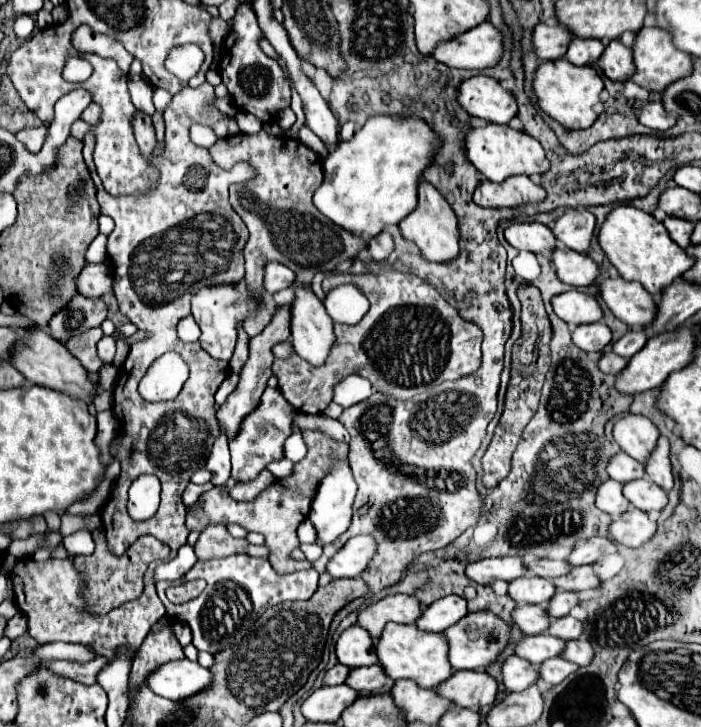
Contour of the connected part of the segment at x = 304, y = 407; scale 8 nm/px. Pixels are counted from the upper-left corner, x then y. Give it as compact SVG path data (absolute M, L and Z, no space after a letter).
M382 270L380 274L340 274L330 272L324 282L322 290L328 294L332 288L340 284L354 284L360 288L360 292L370 300L370 310L366 312L364 320L358 324L334 324L336 342L322 366L312 366L306 360L302 360L298 354L292 354L284 360L274 360L272 372L278 378L278 388L282 390L284 398L304 414L322 414L322 410L332 400L332 386L342 380L348 374L360 374L372 382L372 386L386 394L394 396L396 400L410 400L416 394L422 394L444 380L458 380L462 376L468 376L478 370L480 366L480 344L482 344L482 332L472 322L466 322L458 316L458 312L424 280L410 272L398 272L398 270Z

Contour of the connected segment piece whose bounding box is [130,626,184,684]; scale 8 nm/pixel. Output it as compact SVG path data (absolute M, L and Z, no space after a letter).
M165 626L155 633L150 631L136 652L130 680L132 684L142 684L144 678L150 674L150 670L154 670L158 664L168 662L168 660L180 660L180 658L184 658L184 652L171 626Z

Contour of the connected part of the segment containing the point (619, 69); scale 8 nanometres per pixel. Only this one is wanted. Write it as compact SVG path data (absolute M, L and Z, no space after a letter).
M612 40L608 42L604 54L598 60L598 66L602 68L602 72L610 78L610 80L628 80L630 72L634 72L632 66L632 52L630 48L626 48L620 40Z

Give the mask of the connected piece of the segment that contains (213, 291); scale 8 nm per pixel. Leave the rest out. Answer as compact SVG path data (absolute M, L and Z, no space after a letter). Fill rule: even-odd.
M244 284L234 288L202 288L202 292L194 296L192 316L202 330L200 344L212 358L226 362L231 359L236 346L236 322L248 316L248 298ZM234 302L238 302L238 306L234 306Z

